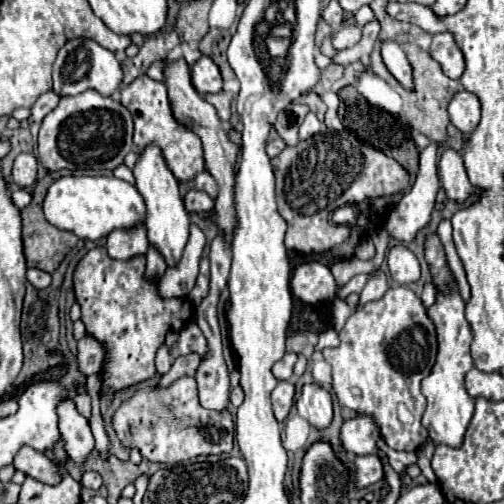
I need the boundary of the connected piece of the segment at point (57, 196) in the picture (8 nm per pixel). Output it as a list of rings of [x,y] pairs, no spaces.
[[[63,176],[55,180],[43,202],[45,218],[83,240],[97,240],[115,228],[133,228],[145,218],[145,202],[137,188],[115,176]]]

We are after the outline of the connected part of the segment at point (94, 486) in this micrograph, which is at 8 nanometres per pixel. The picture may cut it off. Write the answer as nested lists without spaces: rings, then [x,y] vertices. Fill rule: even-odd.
[[[85,470],[83,476],[81,476],[81,486],[91,488],[91,490],[99,490],[99,486],[101,486],[101,476],[99,476],[99,472]]]

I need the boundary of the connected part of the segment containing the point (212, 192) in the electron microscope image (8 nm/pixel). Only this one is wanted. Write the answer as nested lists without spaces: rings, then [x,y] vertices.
[[[199,172],[197,176],[195,176],[195,180],[193,180],[193,184],[195,184],[195,188],[197,190],[205,190],[211,198],[217,198],[217,182],[213,180],[213,176],[209,174],[209,172]]]

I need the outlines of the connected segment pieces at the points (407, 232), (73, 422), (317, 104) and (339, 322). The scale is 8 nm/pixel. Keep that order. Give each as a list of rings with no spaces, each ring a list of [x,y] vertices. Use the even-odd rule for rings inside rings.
[[[431,142],[425,150],[421,150],[421,156],[419,156],[419,174],[417,174],[417,180],[413,184],[413,188],[409,192],[403,194],[401,202],[395,206],[395,210],[389,214],[385,226],[387,226],[387,232],[401,240],[401,242],[409,242],[413,240],[413,236],[419,232],[419,230],[425,230],[427,224],[429,224],[429,218],[431,218],[431,210],[435,206],[435,196],[437,196],[437,190],[439,190],[439,178],[437,178],[437,144]]]
[[[71,398],[59,402],[59,432],[65,440],[65,450],[69,460],[83,464],[87,454],[95,448],[95,438],[89,428],[89,420],[79,414],[75,402]]]
[[[315,92],[303,94],[303,96],[301,96],[301,102],[305,102],[305,104],[307,104],[315,114],[317,114],[317,118],[319,118],[319,120],[323,120],[323,114],[325,114],[327,106],[321,102],[321,98],[319,98]]]
[[[333,300],[333,320],[335,320],[335,330],[339,332],[343,328],[343,324],[347,322],[347,318],[351,316],[351,308],[343,302],[343,300]]]

